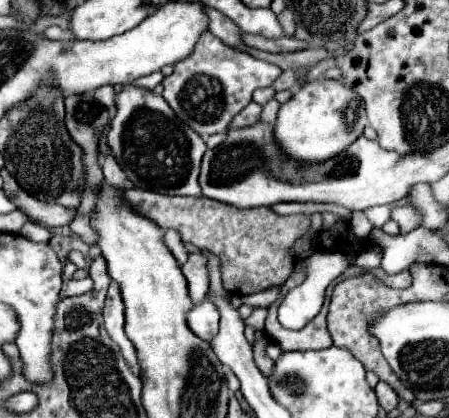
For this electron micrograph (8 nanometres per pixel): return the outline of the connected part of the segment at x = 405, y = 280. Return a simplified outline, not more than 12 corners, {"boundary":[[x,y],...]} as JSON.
{"boundary":[[373,269],[373,277],[387,287],[405,289],[411,285],[411,273],[403,271],[389,277],[381,269]]}

